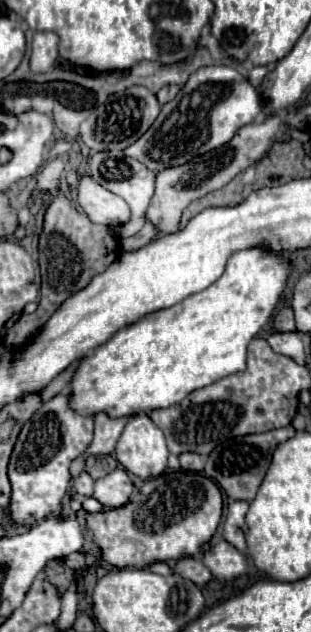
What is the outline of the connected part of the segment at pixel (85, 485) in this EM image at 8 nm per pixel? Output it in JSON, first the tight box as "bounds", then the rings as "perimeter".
{"bounds":[73,473,95,497],"perimeter":[[[81,473],[81,477],[77,479],[77,485],[73,485],[73,491],[83,495],[83,497],[91,497],[93,495],[93,485],[95,485],[95,481],[91,479],[91,475]]]}

